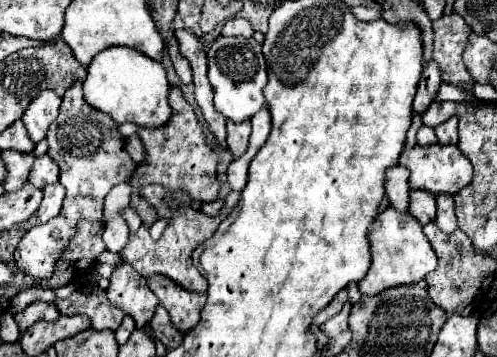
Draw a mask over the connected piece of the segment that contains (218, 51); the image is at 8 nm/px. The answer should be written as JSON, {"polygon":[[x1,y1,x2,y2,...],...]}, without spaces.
{"polygon":[[220,36,208,50,208,80,214,92,214,106,228,120,244,122,252,118,264,106,262,88,266,86,266,62,262,46,254,38,242,36]]}

